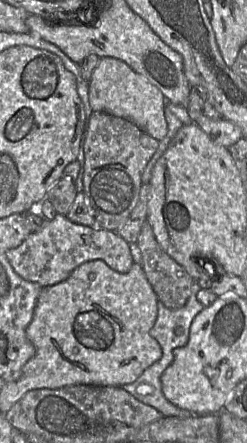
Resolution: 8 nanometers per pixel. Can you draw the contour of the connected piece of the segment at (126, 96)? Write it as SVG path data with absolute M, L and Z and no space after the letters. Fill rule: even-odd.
M100 58L89 82L89 102L93 111L107 112L128 119L159 141L168 133L166 97L148 79L120 59Z

